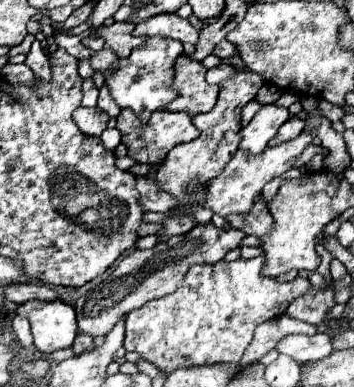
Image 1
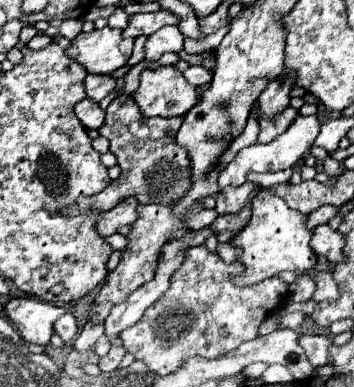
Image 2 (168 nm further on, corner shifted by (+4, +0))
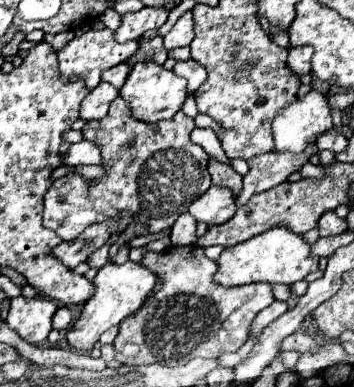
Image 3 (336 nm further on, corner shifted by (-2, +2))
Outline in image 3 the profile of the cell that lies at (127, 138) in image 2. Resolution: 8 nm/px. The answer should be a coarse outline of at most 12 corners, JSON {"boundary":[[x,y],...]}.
{"boundary":[[116,97],[84,139],[108,175],[56,179],[44,225],[64,241],[118,211],[170,227],[212,185],[194,121],[144,123]]}

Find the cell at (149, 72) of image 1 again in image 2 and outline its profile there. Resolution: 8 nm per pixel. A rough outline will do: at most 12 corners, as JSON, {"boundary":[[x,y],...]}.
{"boundary":[[162,27],[146,41],[146,61],[178,53],[184,35],[178,27]]}

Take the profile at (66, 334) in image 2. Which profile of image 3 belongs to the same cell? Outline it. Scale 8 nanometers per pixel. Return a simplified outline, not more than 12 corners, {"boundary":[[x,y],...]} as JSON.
{"boundary":[[58,307],[54,329],[64,331],[74,319],[74,311]]}

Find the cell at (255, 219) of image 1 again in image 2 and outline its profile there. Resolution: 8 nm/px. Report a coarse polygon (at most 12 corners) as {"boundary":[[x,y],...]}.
{"boundary":[[256,183],[226,187],[216,195],[218,215],[238,213]]}

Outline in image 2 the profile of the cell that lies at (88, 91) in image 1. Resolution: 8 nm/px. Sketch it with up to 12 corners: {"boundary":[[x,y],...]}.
{"boundary":[[88,75],[86,93],[102,101],[116,87],[110,75]]}

